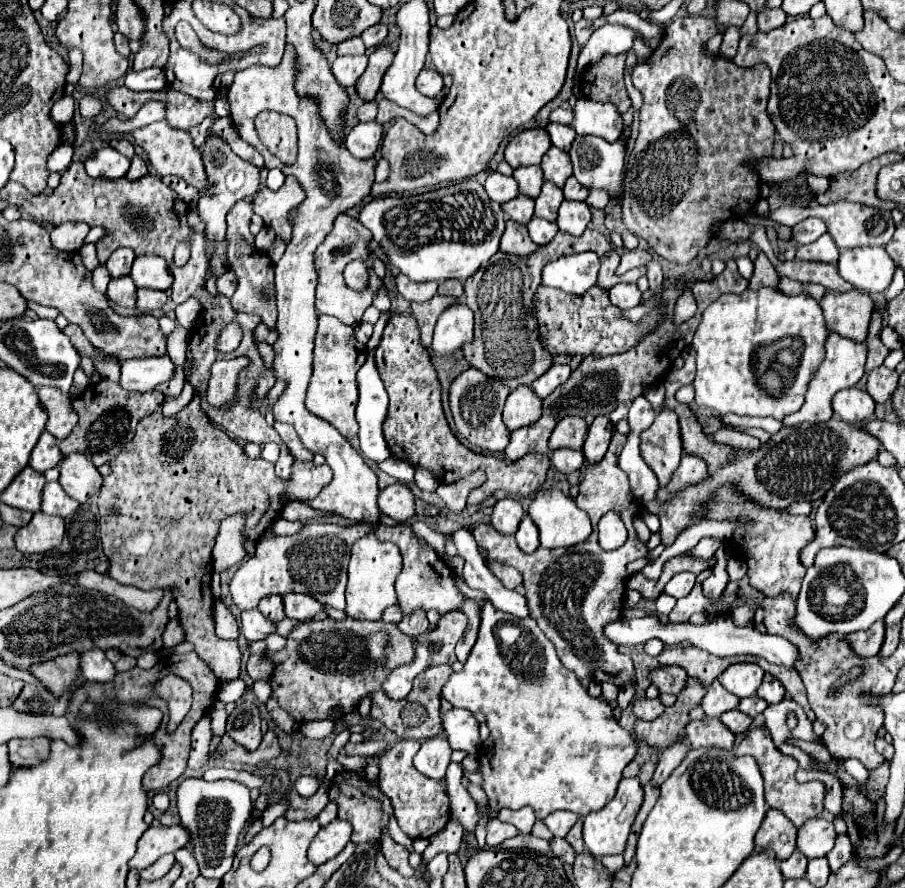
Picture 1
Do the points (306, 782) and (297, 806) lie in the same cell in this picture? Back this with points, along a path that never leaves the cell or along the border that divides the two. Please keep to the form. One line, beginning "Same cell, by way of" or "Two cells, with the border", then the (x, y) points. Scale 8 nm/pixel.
Two cells, with the border (292, 787), (297, 794), (308, 798), (316, 794), (320, 783)

